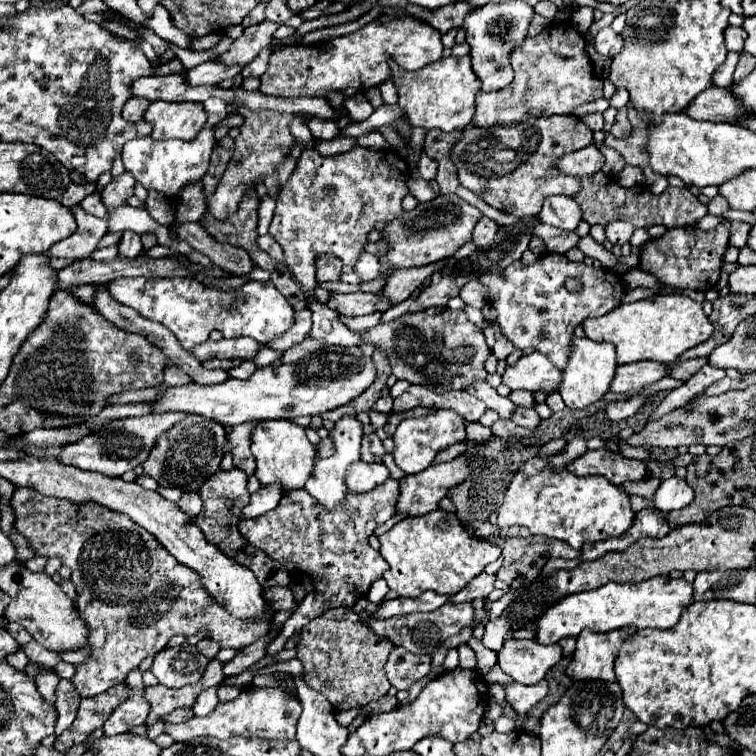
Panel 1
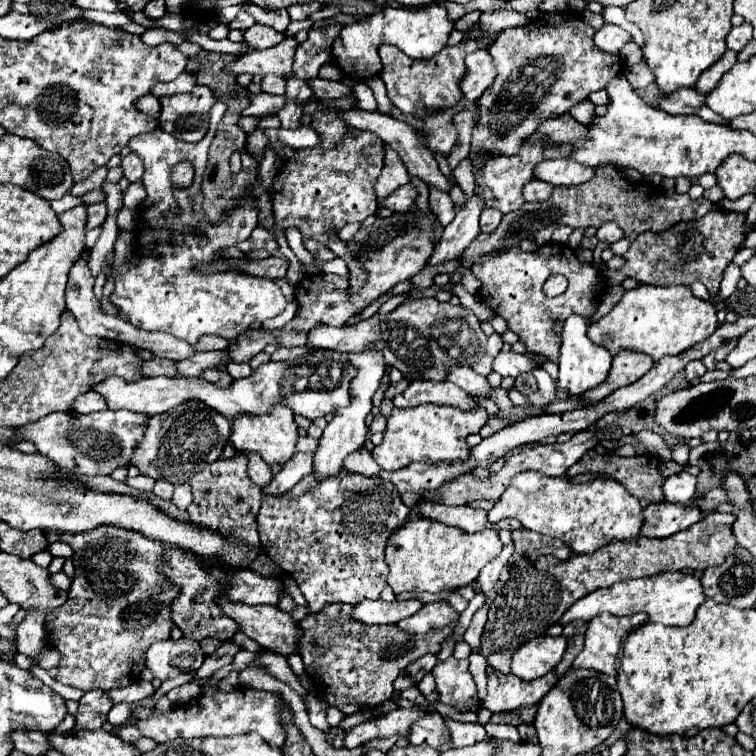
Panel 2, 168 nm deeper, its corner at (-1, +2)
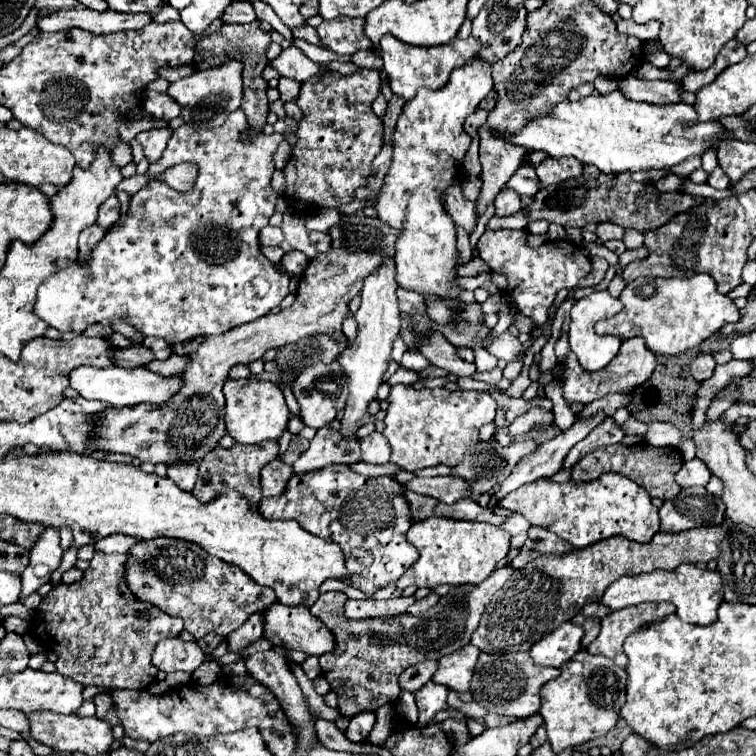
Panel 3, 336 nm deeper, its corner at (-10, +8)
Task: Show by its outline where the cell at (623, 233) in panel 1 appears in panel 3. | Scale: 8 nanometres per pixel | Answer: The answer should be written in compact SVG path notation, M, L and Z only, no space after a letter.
M600 222L598 224L598 230L596 230L596 236L600 238L600 242L606 242L606 240L622 240L624 236L624 228L612 224L612 222Z

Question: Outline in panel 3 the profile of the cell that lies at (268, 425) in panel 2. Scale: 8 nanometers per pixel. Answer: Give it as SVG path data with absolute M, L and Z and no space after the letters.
M254 378L244 380L226 380L226 432L240 444L260 444L270 438L280 438L288 426L290 410L286 406L282 390L272 382L260 382Z

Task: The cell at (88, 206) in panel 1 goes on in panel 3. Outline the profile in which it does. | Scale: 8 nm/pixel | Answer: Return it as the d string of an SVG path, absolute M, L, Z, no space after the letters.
M110 196L102 206L100 206L100 214L98 214L98 224L106 230L108 226L116 224L116 220L120 218L120 202L116 196Z

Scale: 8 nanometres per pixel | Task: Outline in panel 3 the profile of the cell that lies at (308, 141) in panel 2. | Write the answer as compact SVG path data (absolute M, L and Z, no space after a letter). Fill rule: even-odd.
M236 110L228 116L228 120L218 126L218 128L212 128L212 130L194 130L192 126L184 124L180 128L174 130L164 154L160 160L152 162L146 176L150 178L148 184L138 190L132 200L130 200L130 208L128 208L128 214L124 220L118 220L112 228L108 228L106 236L92 248L90 252L90 258L84 262L84 266L76 260L72 262L68 268L62 268L60 272L48 276L38 292L36 292L36 304L34 304L34 312L38 318L42 318L48 326L60 330L60 332L84 332L90 324L96 324L96 322L102 322L102 320L116 320L116 318L122 318L126 320L128 324L132 324L136 330L140 330L144 336L156 336L156 338L164 338L168 344L176 344L176 342L188 342L188 340L194 340L196 336L212 336L212 334L224 334L226 330L230 328L236 328L240 324L246 324L246 322L252 322L260 316L266 316L272 312L272 308L276 308L284 296L288 296L288 280L290 276L286 272L280 272L276 264L272 264L262 252L260 252L260 242L258 242L258 234L264 226L268 226L268 220L270 216L274 214L274 204L276 204L276 198L278 194L272 190L270 186L270 178L272 178L272 172L274 172L274 150L278 148L278 144L284 140L282 134L274 132L270 136L266 134L248 134L248 122L246 122L246 114L242 110ZM180 162L192 162L196 164L198 168L198 178L196 178L196 184L186 190L186 192L178 192L178 190L172 190L166 182L158 180L158 176L180 164Z

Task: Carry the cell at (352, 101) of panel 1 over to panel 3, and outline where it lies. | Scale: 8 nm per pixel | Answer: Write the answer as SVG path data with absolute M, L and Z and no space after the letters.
M290 46L286 50L282 50L282 54L272 62L272 66L284 76L284 78L292 78L296 82L304 82L310 76L316 76L320 72L324 72L324 68L320 64L314 64L308 56L304 56L298 48Z

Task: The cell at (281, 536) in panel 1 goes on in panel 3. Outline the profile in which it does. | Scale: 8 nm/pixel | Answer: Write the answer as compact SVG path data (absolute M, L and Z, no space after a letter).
M328 466L314 472L304 472L300 476L294 474L282 496L260 500L260 514L266 520L292 518L310 534L340 544L346 556L350 586L366 594L374 594L376 590L384 588L388 582L396 582L408 570L408 566L418 560L416 548L406 540L406 532L412 526L408 516L408 502L402 496L402 486L390 476L370 478L352 472L348 466Z

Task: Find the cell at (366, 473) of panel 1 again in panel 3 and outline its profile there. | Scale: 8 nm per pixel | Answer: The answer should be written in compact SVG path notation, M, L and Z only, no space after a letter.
M372 432L360 440L362 460L372 464L384 464L390 458L390 444L380 432Z

